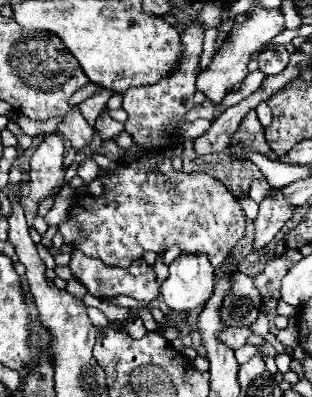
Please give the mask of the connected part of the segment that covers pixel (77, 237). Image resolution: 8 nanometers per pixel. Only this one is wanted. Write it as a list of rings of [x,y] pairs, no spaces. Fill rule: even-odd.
[[[260,70],[251,72],[239,90],[226,95],[221,104],[211,100],[195,104],[181,122],[173,122],[171,128],[167,128],[169,144],[165,148],[143,150],[137,160],[119,162],[115,170],[101,170],[99,180],[103,182],[103,194],[75,196],[65,222],[57,226],[63,242],[85,252],[89,258],[103,260],[107,266],[127,268],[147,250],[161,254],[171,246],[179,246],[185,254],[205,254],[213,268],[219,268],[245,234],[245,214],[231,192],[213,176],[205,176],[203,172],[187,174],[173,168],[173,140],[187,122],[197,118],[217,118],[230,103],[233,106],[258,90],[264,78],[265,74]]]

